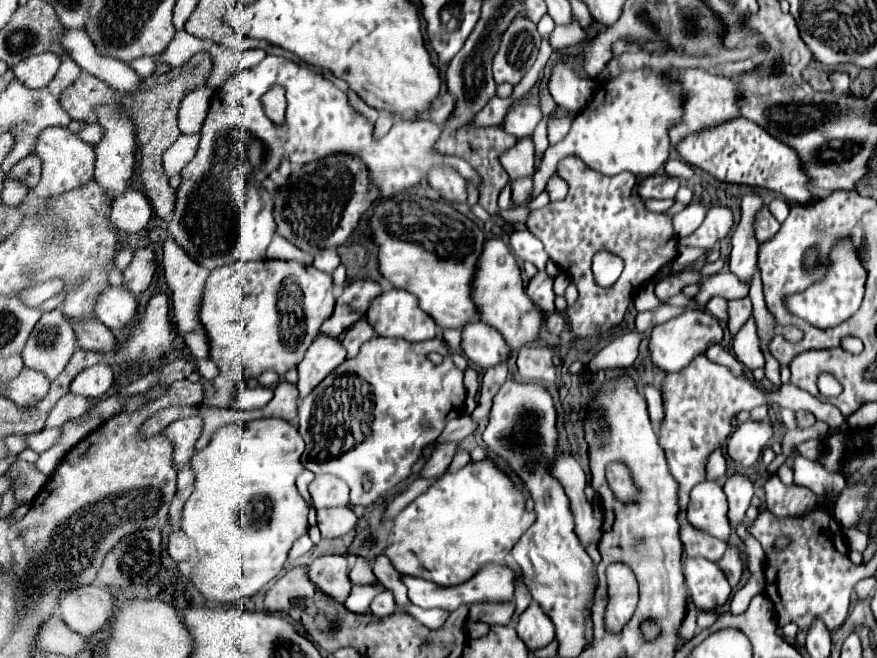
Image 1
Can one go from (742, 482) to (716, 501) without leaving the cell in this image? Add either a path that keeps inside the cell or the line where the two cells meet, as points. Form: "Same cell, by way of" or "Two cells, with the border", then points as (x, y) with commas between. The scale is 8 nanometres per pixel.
Two cells, with the border (722, 483), (722, 488), (724, 494), (727, 496), (728, 501), (727, 517), (729, 518), (730, 524), (732, 525), (733, 531)

